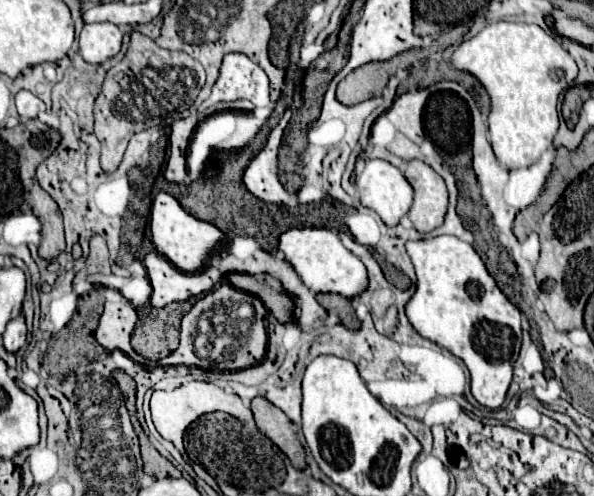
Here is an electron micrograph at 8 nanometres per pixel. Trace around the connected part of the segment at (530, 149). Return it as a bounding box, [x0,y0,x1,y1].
[451,22,577,170]

